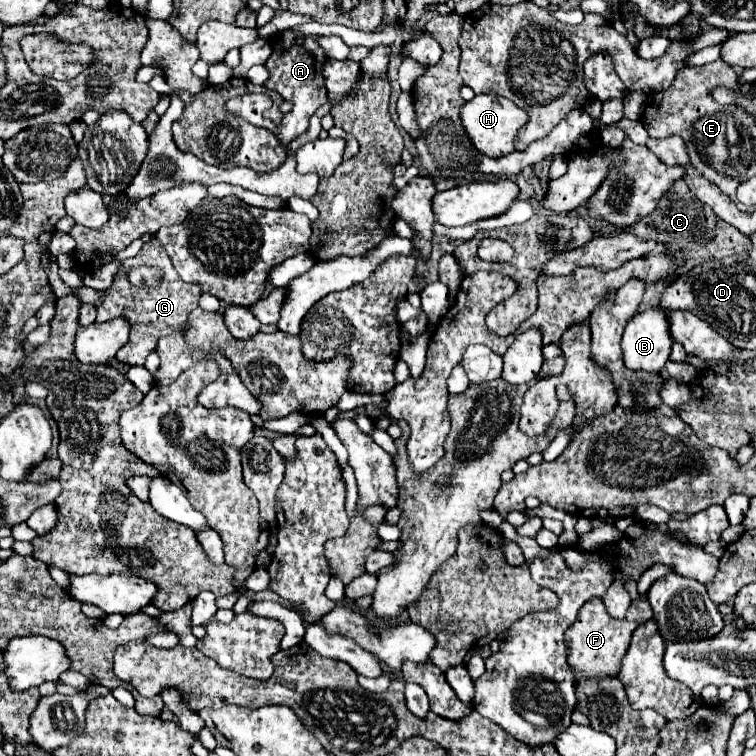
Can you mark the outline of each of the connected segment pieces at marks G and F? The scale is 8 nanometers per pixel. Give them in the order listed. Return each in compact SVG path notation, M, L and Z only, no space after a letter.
M153 237L150 241L144 244L142 252L135 258L129 260L128 265L146 264L146 266L154 266L162 270L162 278L158 280L156 286L150 288L136 288L127 281L126 272L129 268L123 268L123 261L121 262L118 274L114 278L112 286L106 290L106 300L98 306L98 316L96 322L108 322L112 318L126 318L132 326L130 330L130 338L128 342L120 348L120 352L116 354L116 358L120 362L126 364L144 364L146 356L156 348L158 338L168 336L172 332L182 330L182 326L186 324L188 314L198 308L198 300L200 300L200 288L194 284L186 284L180 280L178 272L172 266L170 256L166 254L166 250L158 240Z
M642 594L640 600L632 602L632 606L628 608L624 618L612 618L606 612L602 598L588 600L580 608L576 622L566 630L566 636L564 636L564 642L568 648L568 660L570 660L570 666L574 666L576 680L578 678L602 678L602 676L618 674L620 660L626 654L632 632L638 628L638 624L644 624L650 618L652 618L652 606L650 606L646 594Z

